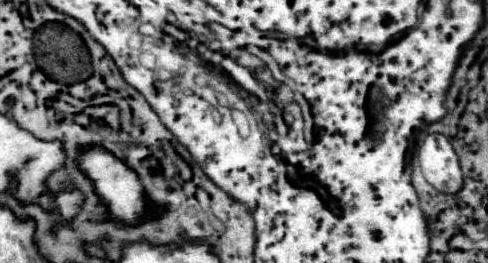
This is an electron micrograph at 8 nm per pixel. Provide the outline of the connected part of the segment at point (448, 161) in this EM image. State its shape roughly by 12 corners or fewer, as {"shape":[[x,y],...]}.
{"shape":[[428,134],[420,146],[424,178],[444,194],[464,176],[450,140]]}

